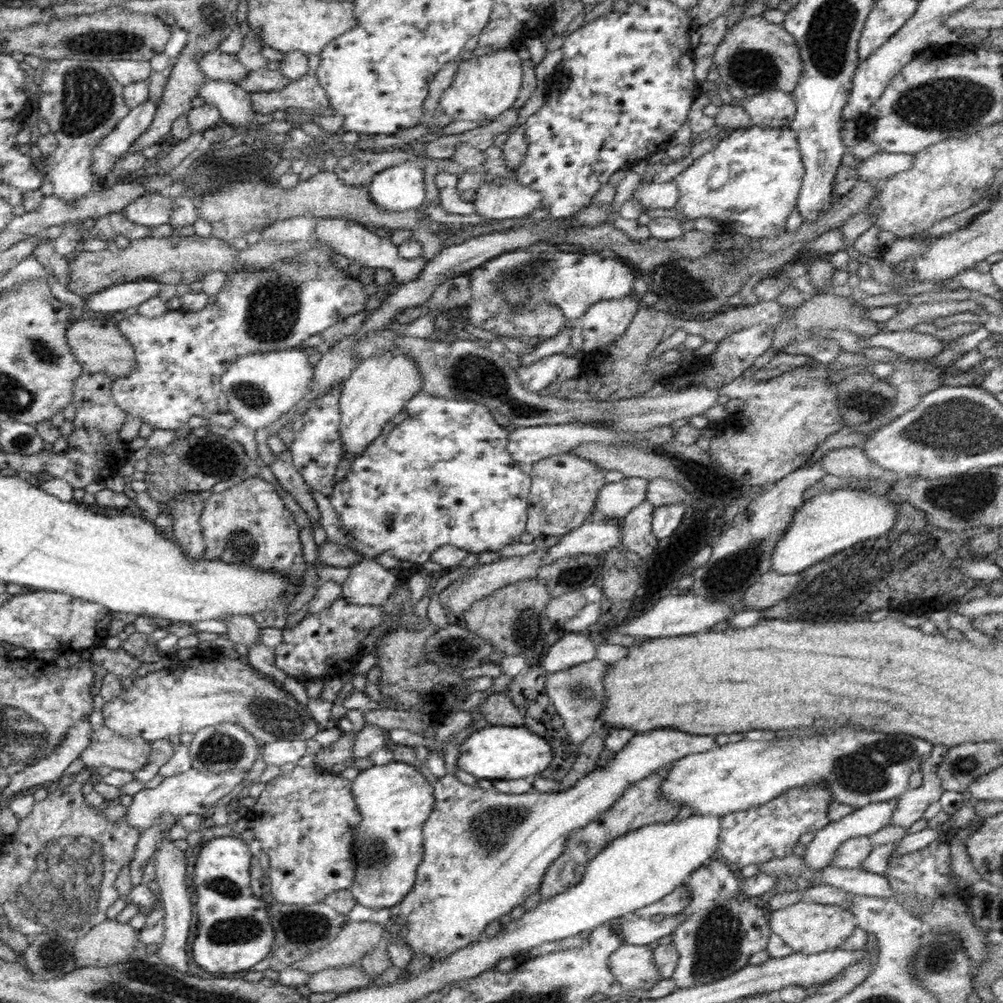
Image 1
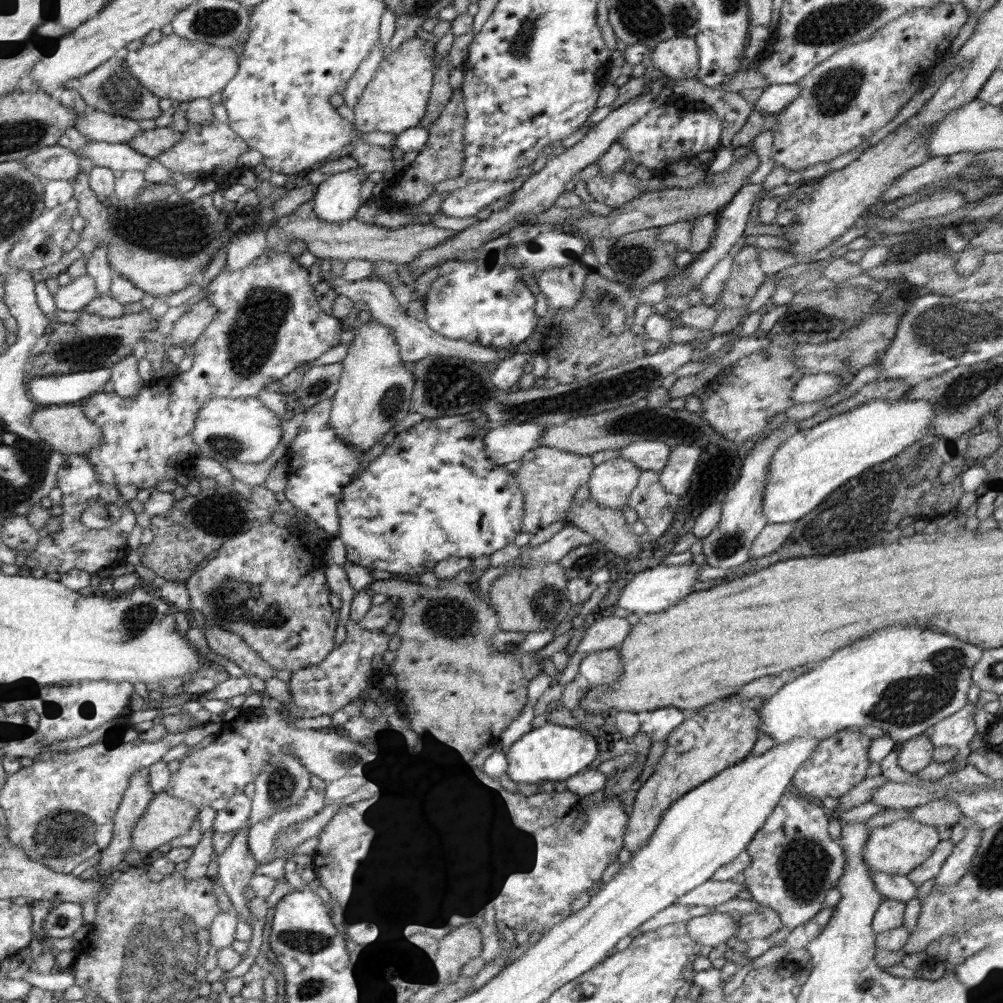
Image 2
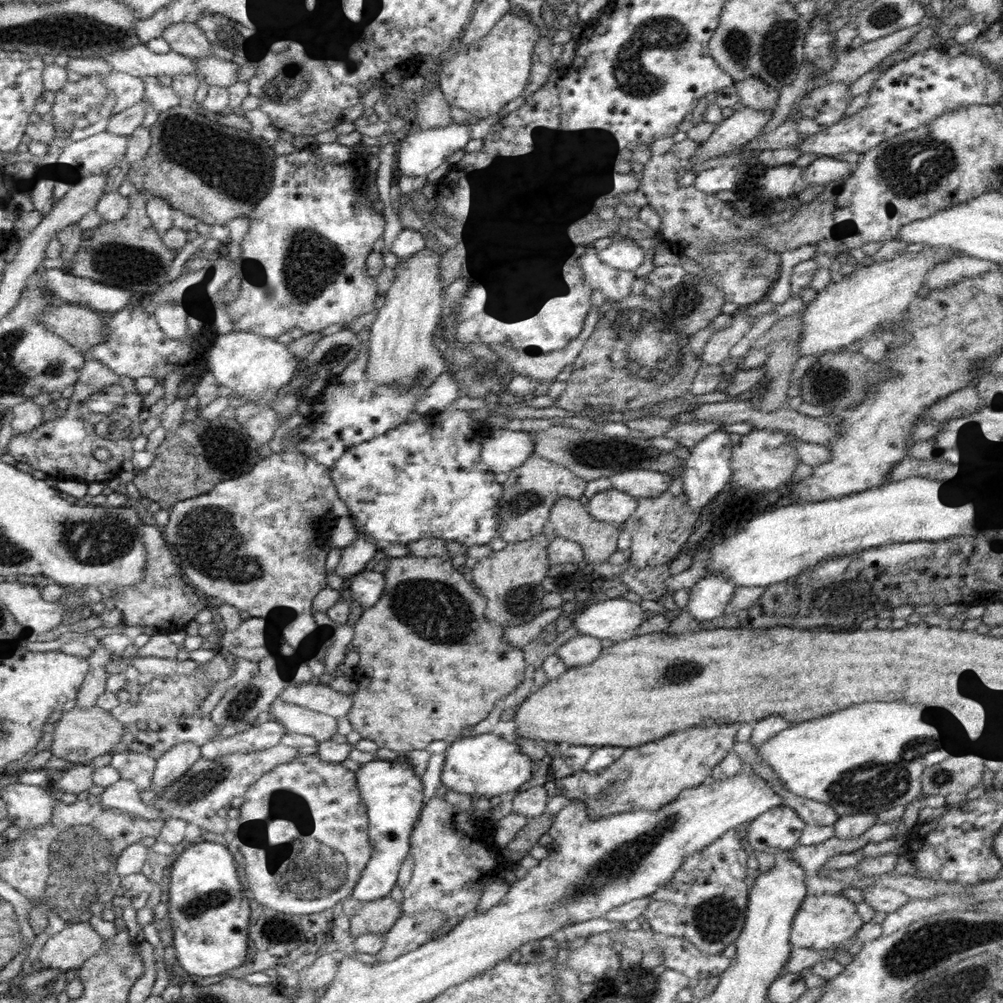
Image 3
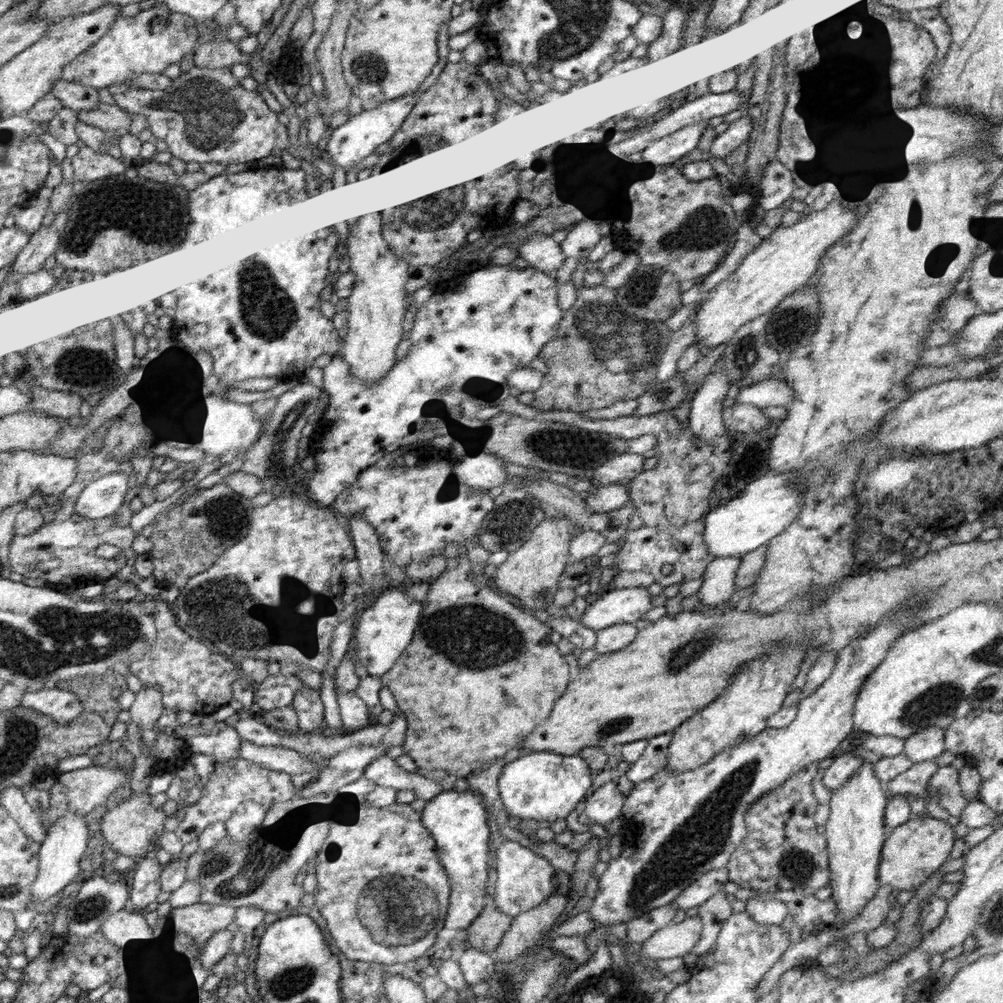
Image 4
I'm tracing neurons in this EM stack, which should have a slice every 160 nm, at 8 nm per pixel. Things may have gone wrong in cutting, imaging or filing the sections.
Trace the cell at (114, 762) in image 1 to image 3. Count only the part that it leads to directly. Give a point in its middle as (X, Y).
(81, 735)

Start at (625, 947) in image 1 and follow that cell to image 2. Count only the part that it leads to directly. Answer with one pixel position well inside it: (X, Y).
(713, 930)

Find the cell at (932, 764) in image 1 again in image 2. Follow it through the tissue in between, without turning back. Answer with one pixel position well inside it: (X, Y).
(958, 731)

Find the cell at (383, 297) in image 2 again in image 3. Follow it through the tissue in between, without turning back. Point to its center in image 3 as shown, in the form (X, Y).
(543, 368)

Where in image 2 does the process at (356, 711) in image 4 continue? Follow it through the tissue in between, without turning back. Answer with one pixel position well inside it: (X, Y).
(269, 585)

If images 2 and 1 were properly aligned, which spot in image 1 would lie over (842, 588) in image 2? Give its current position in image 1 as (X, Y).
(816, 658)

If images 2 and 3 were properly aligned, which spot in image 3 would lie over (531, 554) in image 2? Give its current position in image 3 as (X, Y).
(519, 559)

